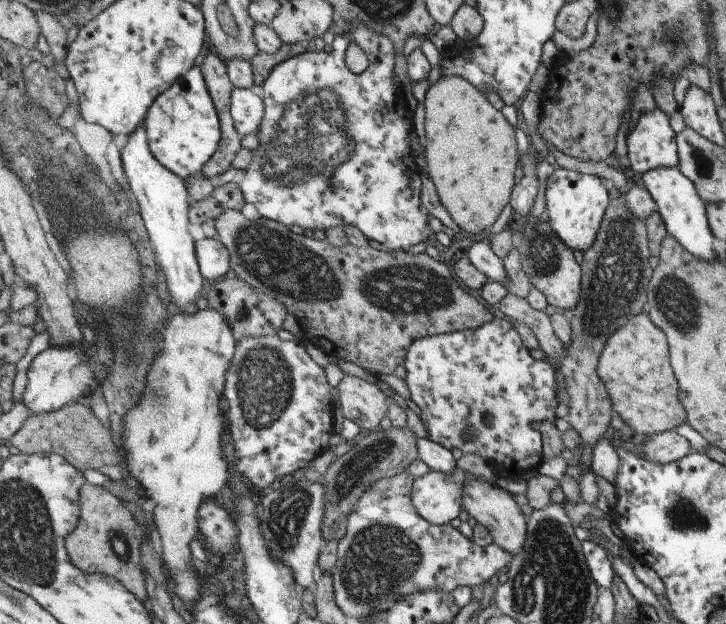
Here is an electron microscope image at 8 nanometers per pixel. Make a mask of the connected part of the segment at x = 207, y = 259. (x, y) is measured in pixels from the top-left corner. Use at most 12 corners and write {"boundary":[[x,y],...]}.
{"boundary":[[207,237],[196,242],[204,278],[229,272],[229,249]]}

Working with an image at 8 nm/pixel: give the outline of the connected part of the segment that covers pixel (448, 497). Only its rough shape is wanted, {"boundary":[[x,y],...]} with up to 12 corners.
{"boundary":[[429,471],[414,481],[418,513],[448,525],[463,510],[464,482]]}

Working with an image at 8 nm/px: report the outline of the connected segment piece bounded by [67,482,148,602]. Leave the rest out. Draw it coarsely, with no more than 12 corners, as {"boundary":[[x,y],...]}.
{"boundary":[[82,486],[67,539],[87,573],[118,578],[147,601],[145,534],[127,502]]}

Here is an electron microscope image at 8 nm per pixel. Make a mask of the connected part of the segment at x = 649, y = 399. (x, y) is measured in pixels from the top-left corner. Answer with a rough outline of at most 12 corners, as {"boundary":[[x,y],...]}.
{"boundary":[[645,312],[598,366],[614,414],[637,434],[685,420],[671,338]]}

